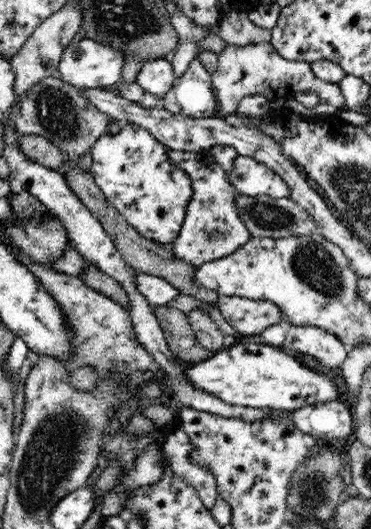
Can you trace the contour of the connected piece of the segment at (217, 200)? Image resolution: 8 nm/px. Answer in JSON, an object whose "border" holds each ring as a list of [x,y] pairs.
{"border":[[[169,149],[169,162],[176,164],[191,179],[192,195],[179,234],[169,243],[168,248],[179,260],[195,267],[233,254],[253,236],[241,221],[235,200],[238,192],[230,182],[230,176],[215,161],[210,149],[202,151],[182,151]]]}

